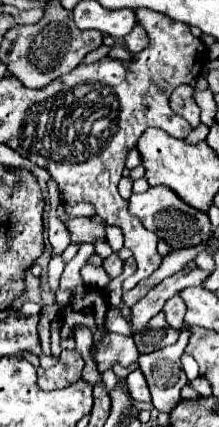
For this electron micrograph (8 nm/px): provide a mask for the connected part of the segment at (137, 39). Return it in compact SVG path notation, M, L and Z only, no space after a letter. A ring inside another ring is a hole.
M134 26L134 30L130 34L126 34L126 48L132 54L138 54L140 50L144 50L148 46L148 34L146 30L142 30L142 26Z

